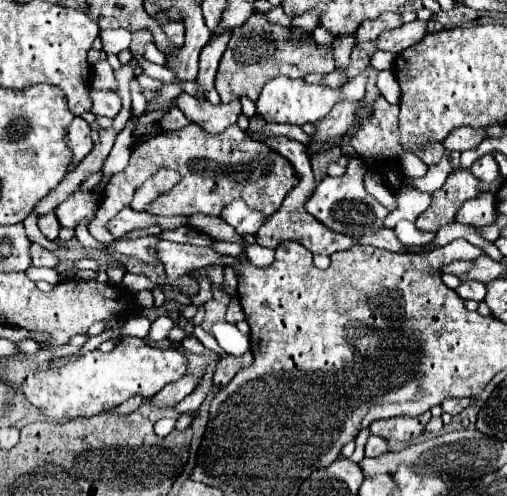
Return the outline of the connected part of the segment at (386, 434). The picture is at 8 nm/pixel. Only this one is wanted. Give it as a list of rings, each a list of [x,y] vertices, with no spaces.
[[[397,416],[397,418],[387,418],[387,420],[377,420],[369,426],[371,434],[377,434],[385,440],[399,440],[399,442],[409,442],[411,438],[417,438],[423,434],[423,422],[419,418],[411,416]]]

